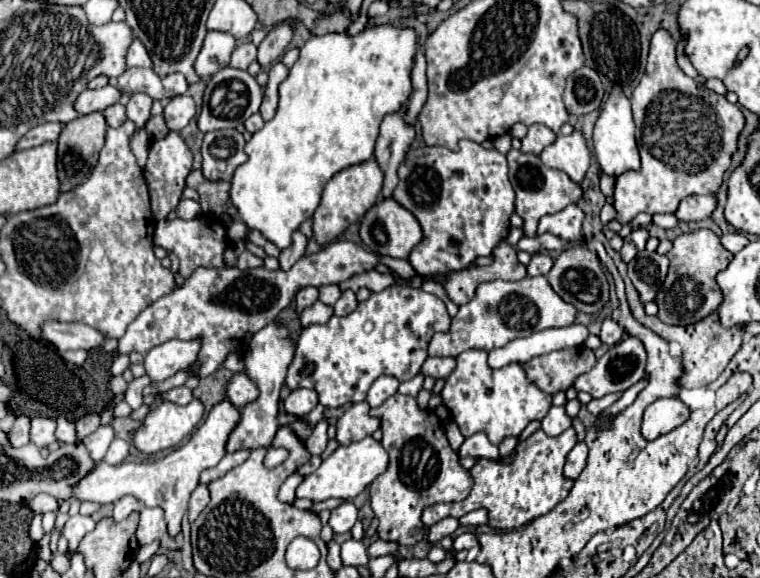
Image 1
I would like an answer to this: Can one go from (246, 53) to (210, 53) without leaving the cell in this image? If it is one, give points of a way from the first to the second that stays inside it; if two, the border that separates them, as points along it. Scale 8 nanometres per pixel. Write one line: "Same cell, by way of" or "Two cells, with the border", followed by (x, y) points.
Two cells, with the border (229, 66), (232, 53), (234, 52), (234, 49), (238, 46), (239, 43)

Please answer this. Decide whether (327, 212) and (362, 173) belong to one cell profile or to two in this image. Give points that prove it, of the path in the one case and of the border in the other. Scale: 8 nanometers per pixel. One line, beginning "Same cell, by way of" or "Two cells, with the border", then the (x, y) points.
Same cell, by way of (343, 188)

